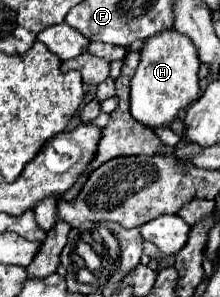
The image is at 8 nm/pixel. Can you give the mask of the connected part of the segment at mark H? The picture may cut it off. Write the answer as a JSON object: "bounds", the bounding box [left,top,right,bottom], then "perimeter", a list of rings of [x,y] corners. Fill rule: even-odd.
{"bounds":[131,28,199,128],"perimeter":[[[171,28],[143,42],[139,50],[139,66],[131,78],[131,114],[149,128],[169,126],[177,112],[199,98],[199,56],[195,44],[181,32]]]}

